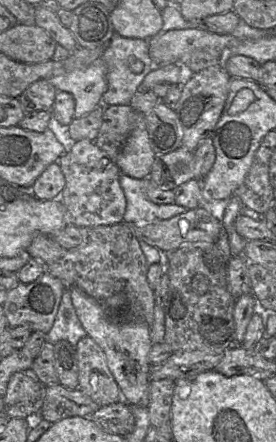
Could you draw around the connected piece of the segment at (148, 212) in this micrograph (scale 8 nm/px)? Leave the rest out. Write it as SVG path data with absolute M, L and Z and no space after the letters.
M126 174L120 175L120 186L126 198L123 222L145 226L185 213L189 209L173 204L156 204L144 192L145 179L136 179Z

